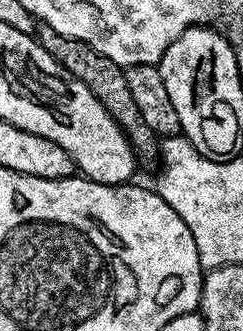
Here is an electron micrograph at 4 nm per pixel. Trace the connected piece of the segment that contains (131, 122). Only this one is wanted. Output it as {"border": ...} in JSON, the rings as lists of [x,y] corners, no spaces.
{"border":[[[38,26],[35,38],[43,49],[47,49],[47,53],[51,53],[55,57],[55,61],[59,61],[59,65],[63,65],[63,69],[70,71],[75,78],[83,81],[83,85],[87,85],[87,89],[91,89],[91,93],[95,93],[95,97],[103,105],[103,109],[107,109],[107,113],[111,113],[111,117],[123,132],[124,138],[125,135],[129,138],[130,145],[128,144],[128,146],[134,152],[137,150],[145,159],[156,160],[158,158],[159,137],[147,126],[143,117],[139,117],[139,109],[135,109],[135,101],[131,101],[131,89],[127,89],[125,68],[120,67],[115,61],[103,57],[103,53],[95,53],[95,49],[91,49],[91,45],[87,45],[83,41],[75,41],[71,37],[63,37],[63,33],[55,33],[55,29],[50,27]]]}

